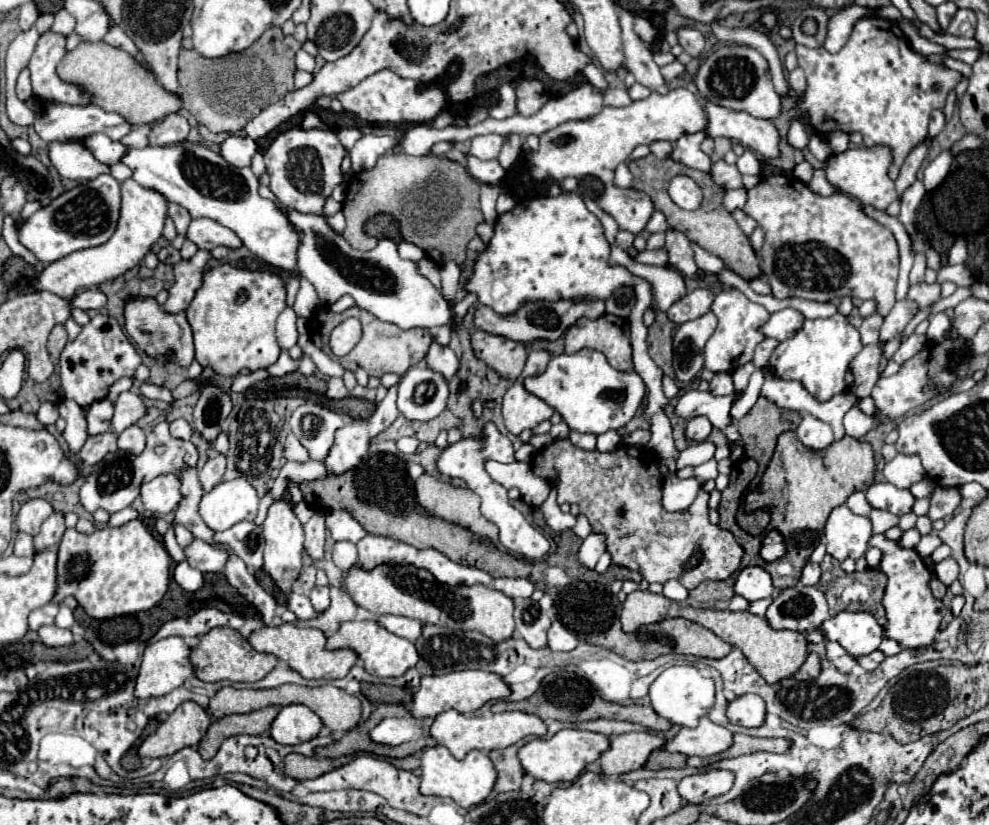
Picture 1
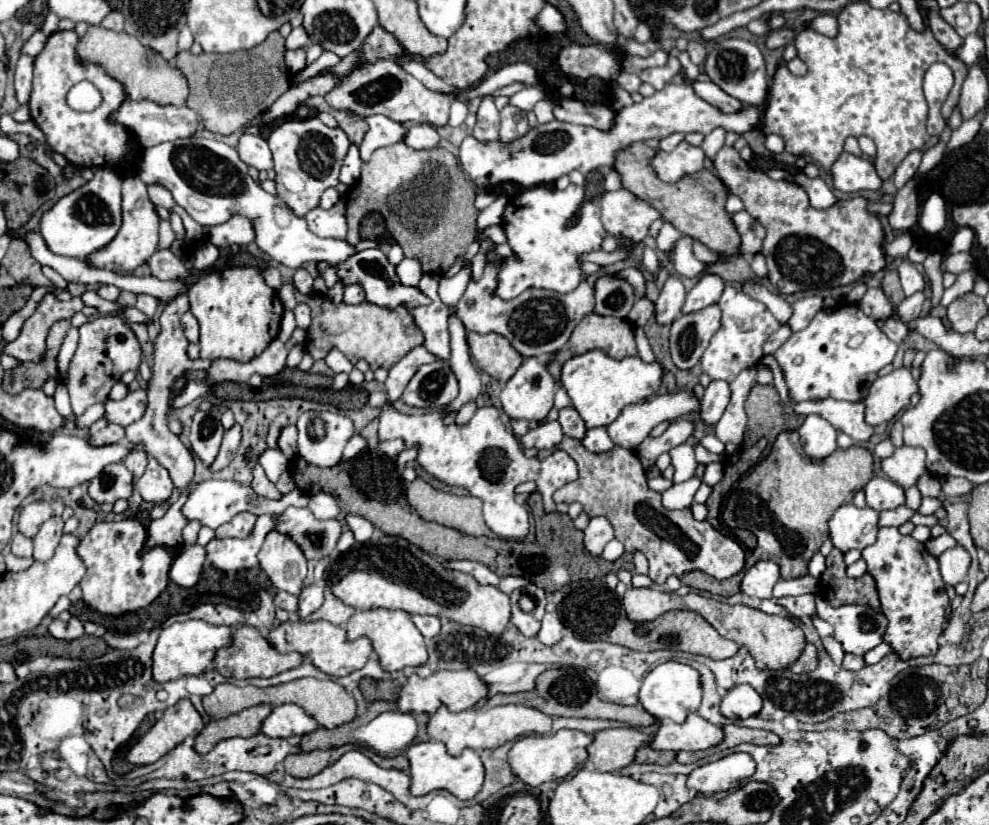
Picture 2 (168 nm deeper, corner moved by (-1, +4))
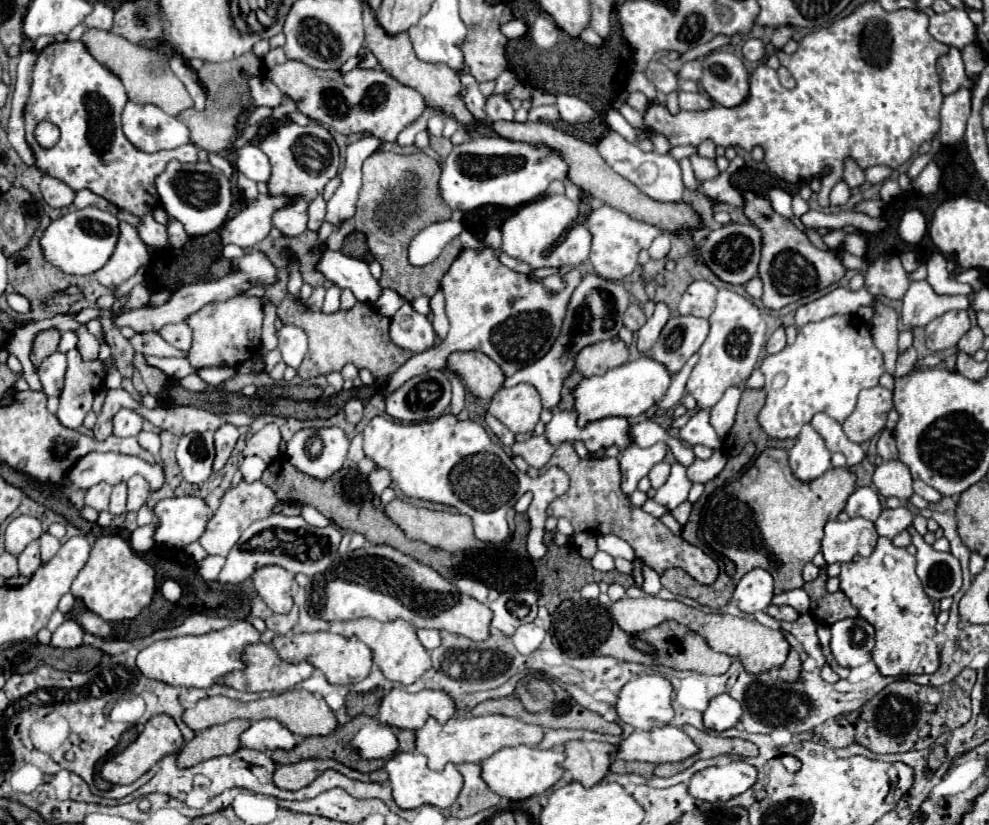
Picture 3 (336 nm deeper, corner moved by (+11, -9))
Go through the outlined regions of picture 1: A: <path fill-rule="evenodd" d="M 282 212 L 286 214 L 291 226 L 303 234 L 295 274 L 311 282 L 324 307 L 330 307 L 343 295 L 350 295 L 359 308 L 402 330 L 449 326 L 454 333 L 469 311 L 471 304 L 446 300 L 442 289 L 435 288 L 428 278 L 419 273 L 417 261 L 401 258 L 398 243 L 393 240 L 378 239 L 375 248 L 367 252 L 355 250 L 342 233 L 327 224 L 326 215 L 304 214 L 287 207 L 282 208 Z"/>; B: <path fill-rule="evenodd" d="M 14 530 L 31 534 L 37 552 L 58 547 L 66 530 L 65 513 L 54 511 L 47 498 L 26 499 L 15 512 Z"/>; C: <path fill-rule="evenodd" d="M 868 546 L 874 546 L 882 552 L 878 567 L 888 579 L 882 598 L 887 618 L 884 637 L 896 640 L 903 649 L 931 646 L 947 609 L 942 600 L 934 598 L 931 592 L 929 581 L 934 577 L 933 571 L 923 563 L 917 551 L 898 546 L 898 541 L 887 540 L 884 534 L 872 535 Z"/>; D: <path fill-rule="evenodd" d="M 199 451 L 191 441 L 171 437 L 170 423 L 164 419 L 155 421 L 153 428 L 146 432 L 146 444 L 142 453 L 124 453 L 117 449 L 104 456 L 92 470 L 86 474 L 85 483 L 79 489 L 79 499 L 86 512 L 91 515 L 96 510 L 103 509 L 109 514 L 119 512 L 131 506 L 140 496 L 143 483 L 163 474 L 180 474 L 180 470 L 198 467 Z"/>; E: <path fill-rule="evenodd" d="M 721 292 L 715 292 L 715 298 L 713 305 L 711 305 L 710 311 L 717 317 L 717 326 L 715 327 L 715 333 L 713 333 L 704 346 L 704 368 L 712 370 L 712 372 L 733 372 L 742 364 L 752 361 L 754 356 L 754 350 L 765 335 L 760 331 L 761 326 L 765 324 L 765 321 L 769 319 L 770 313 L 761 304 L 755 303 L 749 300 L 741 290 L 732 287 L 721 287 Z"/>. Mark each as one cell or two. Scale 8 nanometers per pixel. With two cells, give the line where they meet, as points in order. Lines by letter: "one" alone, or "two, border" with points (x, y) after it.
A: one
B: two, border (54, 511), (40, 525), (39, 531), (34, 537)
C: one
D: one
E: one

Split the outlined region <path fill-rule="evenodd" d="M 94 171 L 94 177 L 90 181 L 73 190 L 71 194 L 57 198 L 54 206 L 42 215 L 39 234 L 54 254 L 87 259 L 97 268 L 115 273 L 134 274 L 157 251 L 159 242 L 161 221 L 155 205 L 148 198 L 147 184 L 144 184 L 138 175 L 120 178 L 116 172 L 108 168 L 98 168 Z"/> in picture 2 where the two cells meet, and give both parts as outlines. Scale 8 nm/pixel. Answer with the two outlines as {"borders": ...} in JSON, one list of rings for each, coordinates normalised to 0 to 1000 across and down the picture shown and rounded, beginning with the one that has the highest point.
{"borders":[[[[109,204],[95,206],[95,215],[62,240],[42,261],[39,284],[49,302],[60,310],[88,314],[109,298],[119,284],[123,268],[122,225],[124,216]]],[[[140,212],[124,216],[122,239],[124,268],[119,284],[117,284],[117,287],[109,298],[106,298],[100,305],[92,308],[88,315],[98,325],[105,325],[106,327],[122,332],[135,332],[159,304],[163,268],[158,257],[157,248],[150,240],[149,223],[146,223],[140,216]]]]}

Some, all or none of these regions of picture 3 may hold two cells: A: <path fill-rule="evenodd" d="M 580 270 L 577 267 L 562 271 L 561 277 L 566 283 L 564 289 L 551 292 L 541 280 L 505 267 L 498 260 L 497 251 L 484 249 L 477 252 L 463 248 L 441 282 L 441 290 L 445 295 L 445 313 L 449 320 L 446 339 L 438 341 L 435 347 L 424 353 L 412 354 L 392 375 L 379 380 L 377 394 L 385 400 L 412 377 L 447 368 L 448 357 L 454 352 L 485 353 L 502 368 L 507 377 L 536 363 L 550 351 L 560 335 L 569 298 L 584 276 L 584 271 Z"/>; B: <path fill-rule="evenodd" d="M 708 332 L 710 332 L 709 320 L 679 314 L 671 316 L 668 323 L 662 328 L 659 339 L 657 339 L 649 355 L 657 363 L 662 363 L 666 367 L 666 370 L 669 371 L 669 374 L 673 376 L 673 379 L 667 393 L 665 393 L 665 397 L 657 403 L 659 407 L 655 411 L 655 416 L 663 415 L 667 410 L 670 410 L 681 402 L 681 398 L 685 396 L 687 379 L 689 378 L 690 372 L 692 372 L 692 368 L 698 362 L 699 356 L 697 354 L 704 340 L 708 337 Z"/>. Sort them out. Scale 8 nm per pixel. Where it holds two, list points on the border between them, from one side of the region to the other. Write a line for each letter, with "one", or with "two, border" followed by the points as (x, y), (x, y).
A: one
B: two, border (696, 354), (683, 365), (673, 376)

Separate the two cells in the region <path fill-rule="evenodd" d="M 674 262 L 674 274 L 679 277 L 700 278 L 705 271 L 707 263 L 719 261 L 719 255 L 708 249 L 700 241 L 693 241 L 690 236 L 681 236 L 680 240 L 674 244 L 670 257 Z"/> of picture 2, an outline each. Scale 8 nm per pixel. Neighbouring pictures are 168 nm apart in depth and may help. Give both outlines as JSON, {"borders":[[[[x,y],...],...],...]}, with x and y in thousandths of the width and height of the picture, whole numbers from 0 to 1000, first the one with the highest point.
{"borders":[[[[689,286],[688,291],[681,296],[677,312],[681,318],[681,332],[687,336],[708,337],[713,328],[714,320],[705,315],[701,307],[701,290],[698,286]]],[[[701,292],[701,307],[705,315],[713,320],[727,316],[727,309],[708,292]]]]}

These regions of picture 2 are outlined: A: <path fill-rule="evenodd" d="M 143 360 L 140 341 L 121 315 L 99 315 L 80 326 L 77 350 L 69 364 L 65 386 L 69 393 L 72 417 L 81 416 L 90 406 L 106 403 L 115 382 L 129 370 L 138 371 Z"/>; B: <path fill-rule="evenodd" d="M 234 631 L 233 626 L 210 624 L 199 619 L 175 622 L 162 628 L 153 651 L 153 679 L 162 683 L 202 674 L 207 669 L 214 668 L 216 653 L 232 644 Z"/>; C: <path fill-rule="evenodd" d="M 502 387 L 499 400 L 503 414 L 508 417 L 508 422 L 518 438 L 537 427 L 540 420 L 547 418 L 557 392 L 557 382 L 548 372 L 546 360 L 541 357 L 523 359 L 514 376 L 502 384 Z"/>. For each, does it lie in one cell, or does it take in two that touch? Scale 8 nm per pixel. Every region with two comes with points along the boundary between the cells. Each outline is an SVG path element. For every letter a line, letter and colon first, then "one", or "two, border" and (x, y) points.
A: one
B: one
C: two, border (508, 419), (530, 419), (536, 423)

